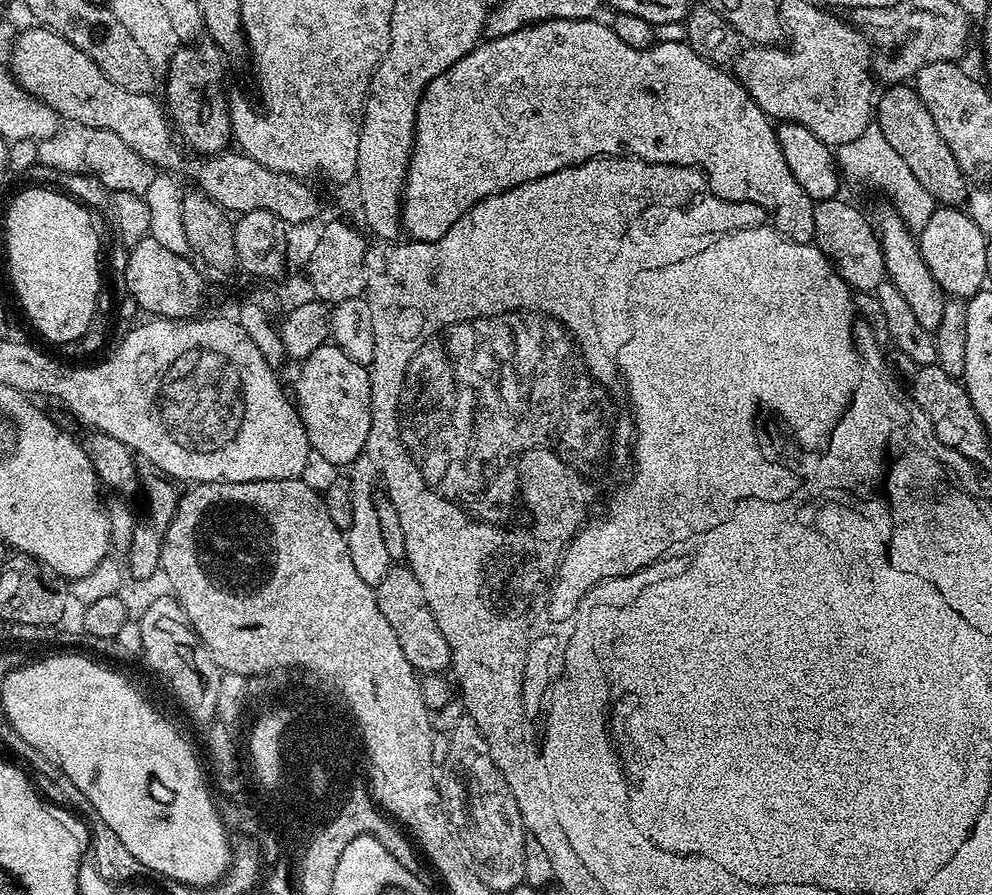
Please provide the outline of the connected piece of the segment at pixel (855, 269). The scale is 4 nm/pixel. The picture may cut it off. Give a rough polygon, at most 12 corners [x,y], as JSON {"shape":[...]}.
{"shape":[[844,198],[815,201],[814,241],[848,287],[886,278],[877,229]]}

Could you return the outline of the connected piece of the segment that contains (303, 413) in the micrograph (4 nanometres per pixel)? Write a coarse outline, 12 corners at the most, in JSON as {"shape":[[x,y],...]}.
{"shape":[[334,342],[299,365],[294,407],[313,453],[369,447],[372,378]]}

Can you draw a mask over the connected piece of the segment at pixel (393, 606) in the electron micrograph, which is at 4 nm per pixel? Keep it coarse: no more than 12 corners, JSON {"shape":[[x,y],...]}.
{"shape":[[411,567],[375,585],[417,673],[449,671],[450,645]]}

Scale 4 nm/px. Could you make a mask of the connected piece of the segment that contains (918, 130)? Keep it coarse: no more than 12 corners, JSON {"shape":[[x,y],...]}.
{"shape":[[885,87],[874,120],[937,205],[970,189],[915,87]]}

